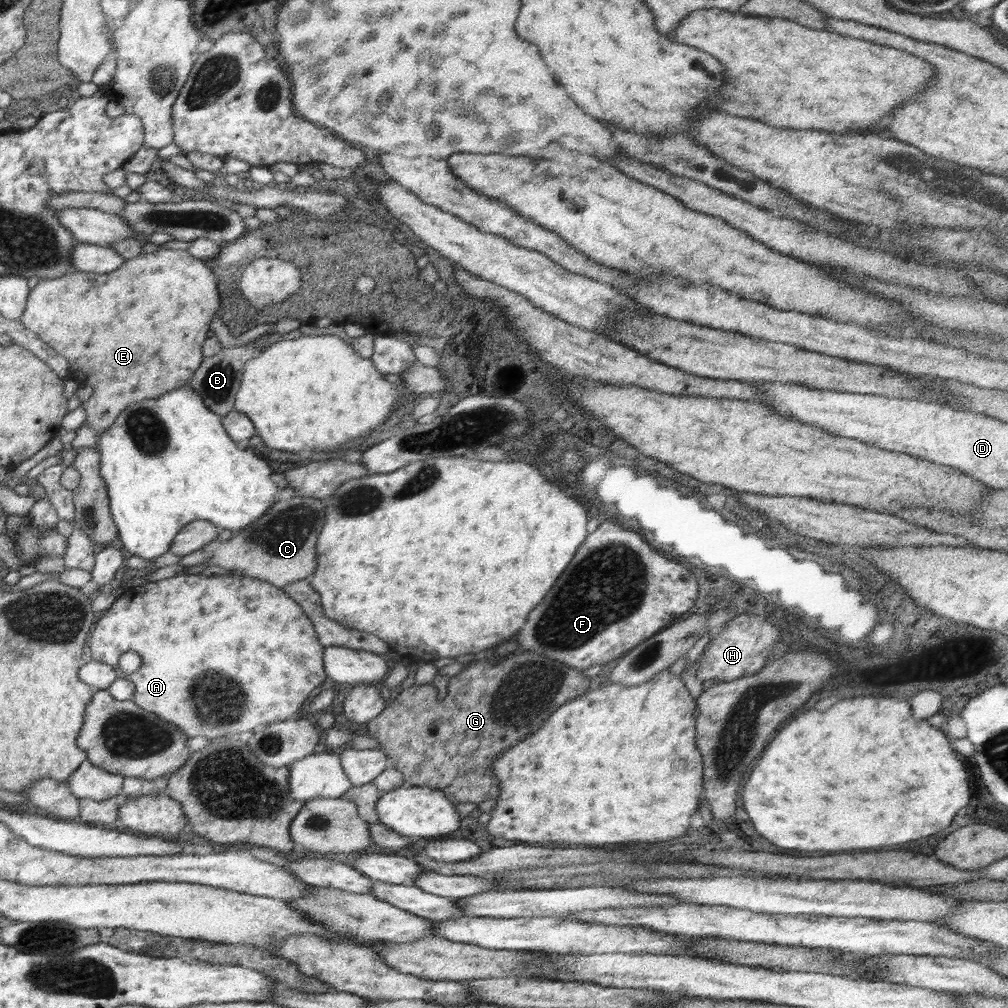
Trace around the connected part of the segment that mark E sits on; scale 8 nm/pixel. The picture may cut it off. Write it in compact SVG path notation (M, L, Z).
M159 250L154 253L139 255L137 258L128 259L120 269L114 270L108 274L95 274L92 272L79 272L66 274L62 278L41 280L38 284L29 290L26 310L20 315L19 321L28 330L35 332L46 344L49 344L60 356L66 358L74 378L82 384L88 384L88 372L90 372L90 386L93 387L93 393L85 406L85 422L90 428L96 431L100 436L106 432L116 421L119 414L130 405L134 405L142 400L148 400L163 396L164 393L171 392L172 389L182 388L194 376L194 372L206 358L203 353L203 342L208 340L208 334L212 334L212 322L216 318L222 318L220 310L223 307L224 290L220 290L219 276L208 268L204 263L204 258L195 258L187 250Z

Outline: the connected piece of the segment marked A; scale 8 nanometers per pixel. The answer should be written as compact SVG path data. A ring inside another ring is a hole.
M175 575L171 578L155 582L146 582L143 585L128 587L120 598L113 602L113 605L96 623L92 630L92 638L89 642L90 658L113 665L116 674L133 682L135 691L133 701L143 707L144 710L152 711L154 715L167 719L168 722L176 724L180 731L185 732L189 738L204 737L210 739L226 737L237 738L241 733L252 731L260 724L268 725L268 722L286 720L295 717L300 710L302 703L310 692L317 686L328 685L327 674L323 667L323 647L319 643L314 625L304 614L302 607L280 587L259 578L247 577L246 575ZM134 651L140 654L141 664L137 672L132 674L121 674L118 670L118 659L124 652Z

